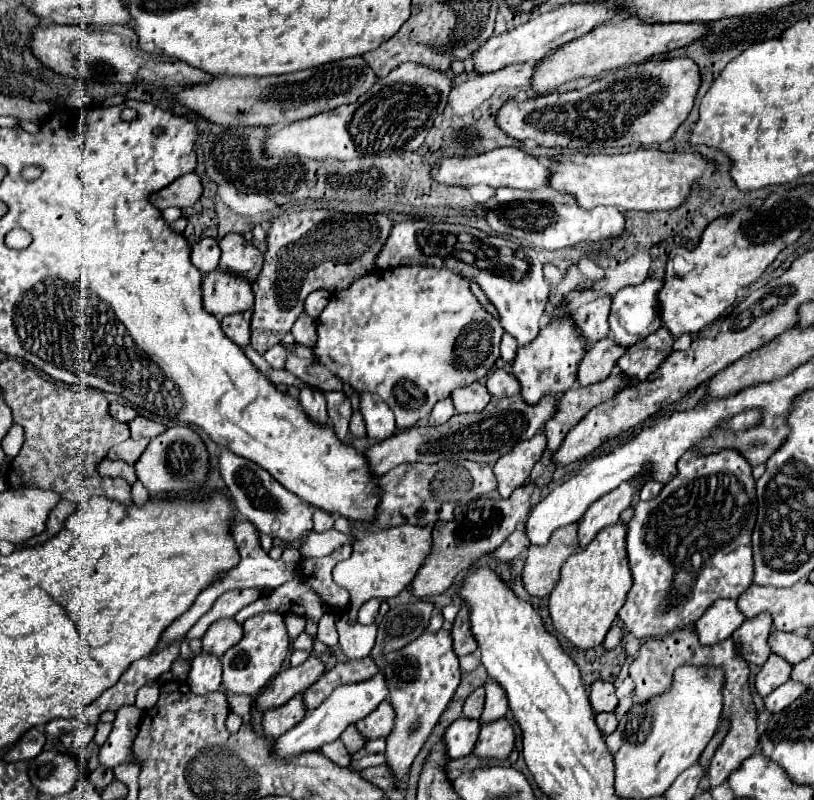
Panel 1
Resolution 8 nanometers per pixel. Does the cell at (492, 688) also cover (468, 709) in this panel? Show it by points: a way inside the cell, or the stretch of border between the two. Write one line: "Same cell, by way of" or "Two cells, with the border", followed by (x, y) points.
Two cells, with the border (480, 719), (484, 707), (487, 705), (486, 692), (484, 687)

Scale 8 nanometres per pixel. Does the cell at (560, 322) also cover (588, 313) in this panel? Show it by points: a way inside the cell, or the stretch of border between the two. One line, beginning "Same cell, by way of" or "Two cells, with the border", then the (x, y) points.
Two cells, with the border (568, 310), (568, 315), (573, 319), (577, 332), (579, 333), (579, 336), (586, 342), (587, 348)

